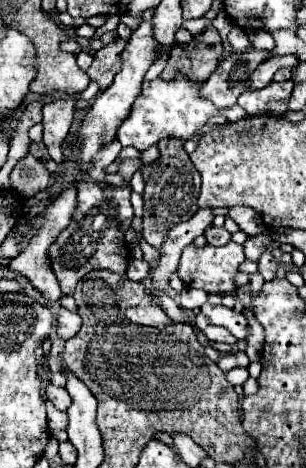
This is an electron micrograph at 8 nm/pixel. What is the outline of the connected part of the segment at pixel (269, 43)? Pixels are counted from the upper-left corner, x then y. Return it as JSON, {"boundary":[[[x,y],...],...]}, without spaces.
{"boundary":[[[246,32],[246,36],[250,38],[250,42],[254,44],[256,50],[274,48],[274,40],[272,40],[272,36],[268,36],[268,32]]]}

